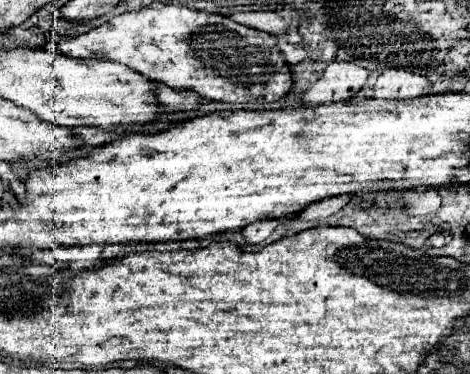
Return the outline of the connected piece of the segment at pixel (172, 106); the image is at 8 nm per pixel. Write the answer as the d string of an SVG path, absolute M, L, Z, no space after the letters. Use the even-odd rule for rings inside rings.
M154 82L154 86L156 86L156 100L162 102L168 110L194 110L202 102L202 98L196 92L172 90L158 82Z

